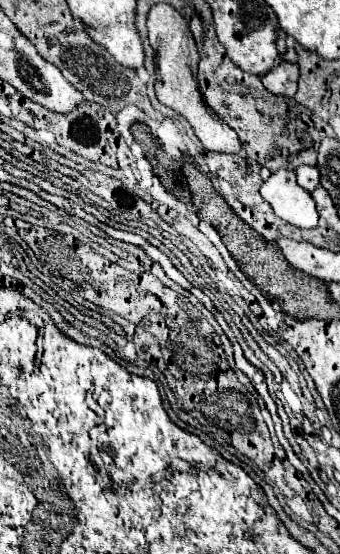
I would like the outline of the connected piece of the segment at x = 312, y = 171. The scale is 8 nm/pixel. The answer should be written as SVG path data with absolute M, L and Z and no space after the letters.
M299 166L297 168L297 182L307 190L313 192L319 186L319 172L315 166Z

